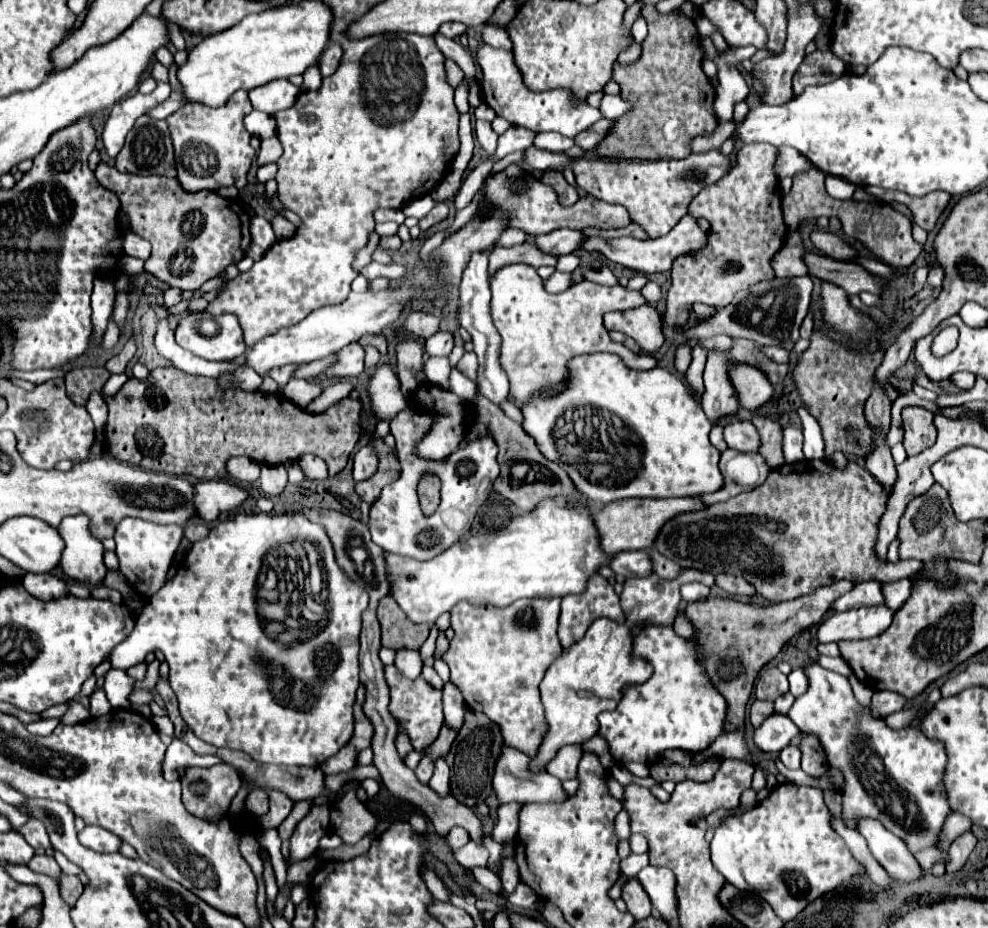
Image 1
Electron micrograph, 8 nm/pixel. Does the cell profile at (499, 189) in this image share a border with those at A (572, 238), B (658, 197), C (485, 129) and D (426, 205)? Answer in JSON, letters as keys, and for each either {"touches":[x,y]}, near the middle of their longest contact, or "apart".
{"A":{"touches":[556,229]},"B":{"touches":[614,204]},"C":"apart","D":"apart"}

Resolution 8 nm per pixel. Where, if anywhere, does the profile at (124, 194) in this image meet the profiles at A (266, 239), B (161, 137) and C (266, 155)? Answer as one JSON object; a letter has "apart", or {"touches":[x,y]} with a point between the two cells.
{"A":{"touches":[249,230]},"B":{"touches":[143,174]},"C":"apart"}

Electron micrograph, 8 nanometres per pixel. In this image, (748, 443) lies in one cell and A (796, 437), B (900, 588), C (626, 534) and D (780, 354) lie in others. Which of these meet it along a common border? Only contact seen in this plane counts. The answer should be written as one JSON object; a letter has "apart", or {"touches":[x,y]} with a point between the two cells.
{"A":"apart","B":"apart","C":"apart","D":"apart"}

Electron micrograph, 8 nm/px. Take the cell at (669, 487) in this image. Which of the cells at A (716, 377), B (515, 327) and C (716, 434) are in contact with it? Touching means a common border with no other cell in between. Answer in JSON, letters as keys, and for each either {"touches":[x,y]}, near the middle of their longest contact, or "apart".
{"A":{"touches":[704,411]},"B":{"touches":[605,351]},"C":{"touches":[711,442]}}

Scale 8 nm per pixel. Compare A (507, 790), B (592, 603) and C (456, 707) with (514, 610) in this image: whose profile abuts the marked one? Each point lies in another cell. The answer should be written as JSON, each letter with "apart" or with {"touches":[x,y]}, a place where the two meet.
{"A":{"touches":[518,750]},"B":{"touches":[557,625]},"C":{"touches":[461,693]}}

